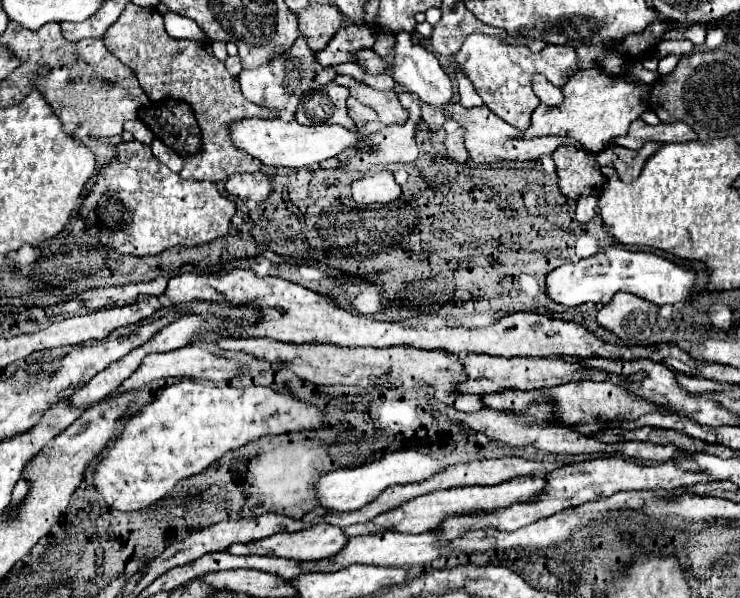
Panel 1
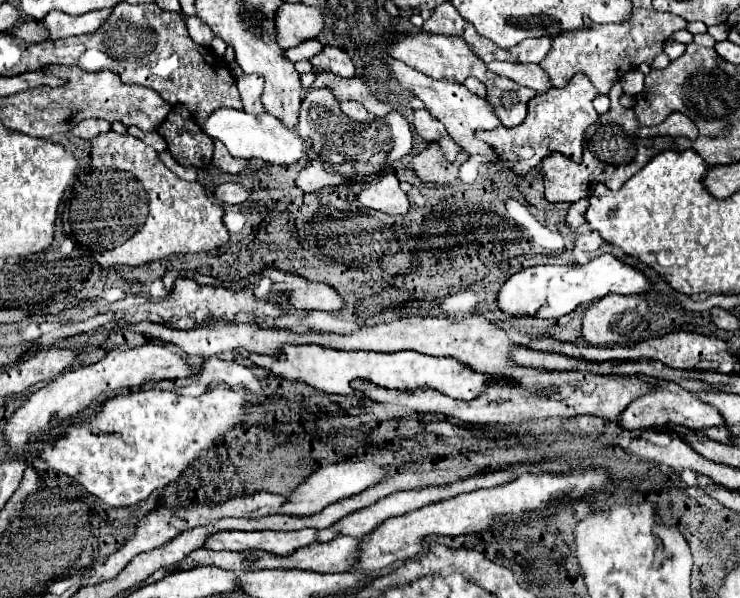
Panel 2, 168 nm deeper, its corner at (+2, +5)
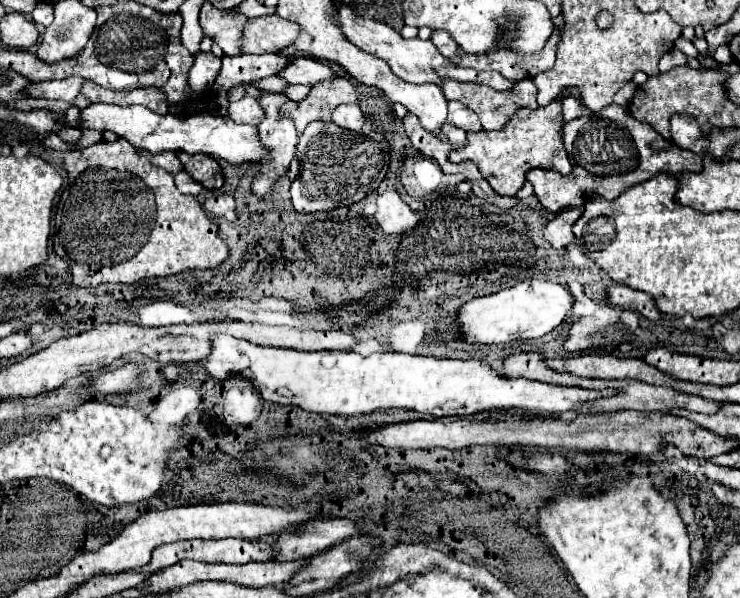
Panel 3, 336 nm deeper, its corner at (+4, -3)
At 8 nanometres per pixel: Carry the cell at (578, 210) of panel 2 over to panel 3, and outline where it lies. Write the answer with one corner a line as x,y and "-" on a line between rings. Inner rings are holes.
571,208
571,210
559,212
553,220
547,222
547,226
545,226
545,238
549,240
549,244
553,248
563,248
563,246
567,246
567,244
571,244
575,240
573,224
577,222
579,216
581,216
581,210

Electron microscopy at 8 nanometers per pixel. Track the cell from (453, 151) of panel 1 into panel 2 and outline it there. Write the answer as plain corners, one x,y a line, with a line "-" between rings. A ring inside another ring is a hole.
431,142
425,150
421,150
419,154
413,156
413,170
417,174
417,178
421,178
423,182
433,182
433,184
449,184
457,180
459,168
463,162
469,158
466,152
457,155
457,162
449,164
443,154
439,144

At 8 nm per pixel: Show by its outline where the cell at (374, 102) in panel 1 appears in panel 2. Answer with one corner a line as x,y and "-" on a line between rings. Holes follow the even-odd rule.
323,72
311,84
311,90
315,90
315,88
329,88
339,102
357,100
357,102
361,102
367,108
367,112
371,112
371,114
375,114
379,118
391,112
391,104
377,100
367,90
367,86
365,86
365,82
361,78
339,78
335,74
325,74

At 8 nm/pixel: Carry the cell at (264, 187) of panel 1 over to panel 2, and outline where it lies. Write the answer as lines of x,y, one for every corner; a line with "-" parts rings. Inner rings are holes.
225,182
219,184
215,188
215,198
221,204
241,204
249,198
249,190
243,188
243,184
235,184
235,182

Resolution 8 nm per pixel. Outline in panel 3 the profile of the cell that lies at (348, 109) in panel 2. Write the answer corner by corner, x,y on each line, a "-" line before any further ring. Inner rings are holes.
339,106
333,110
333,118
331,118
337,126
347,128
347,130
355,130
359,132
361,126
365,124
363,112
359,106

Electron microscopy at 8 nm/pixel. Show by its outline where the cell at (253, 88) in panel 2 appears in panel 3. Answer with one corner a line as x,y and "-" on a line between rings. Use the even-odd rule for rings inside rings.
243,96
241,100
231,102
229,104
229,116
233,116
233,120
237,120
237,122
243,122
243,124
249,122
253,126
257,126
263,120
261,106
251,96

